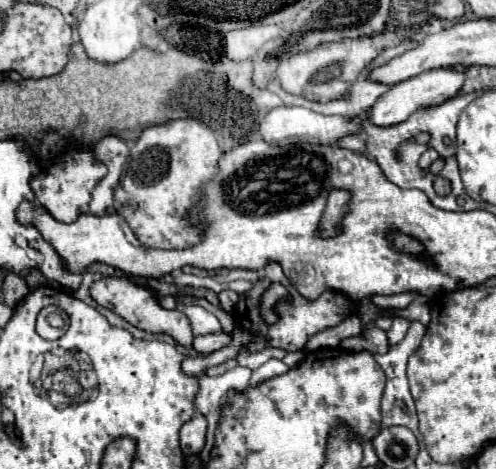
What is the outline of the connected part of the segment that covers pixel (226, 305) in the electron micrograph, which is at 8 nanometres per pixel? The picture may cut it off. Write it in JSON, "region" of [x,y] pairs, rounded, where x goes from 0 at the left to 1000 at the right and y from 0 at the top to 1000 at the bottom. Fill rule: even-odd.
{"region":[[[452,618],[452,623],[440,627],[440,635],[444,635],[444,657],[456,661],[456,665],[464,665],[472,657],[476,640],[480,640],[480,627],[468,623],[468,618]]]}

